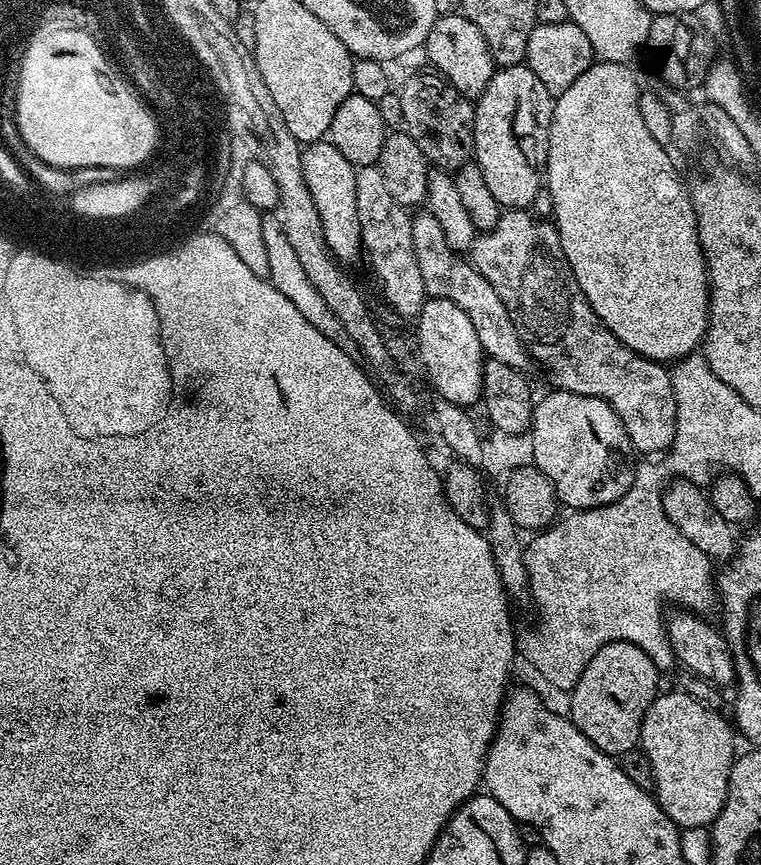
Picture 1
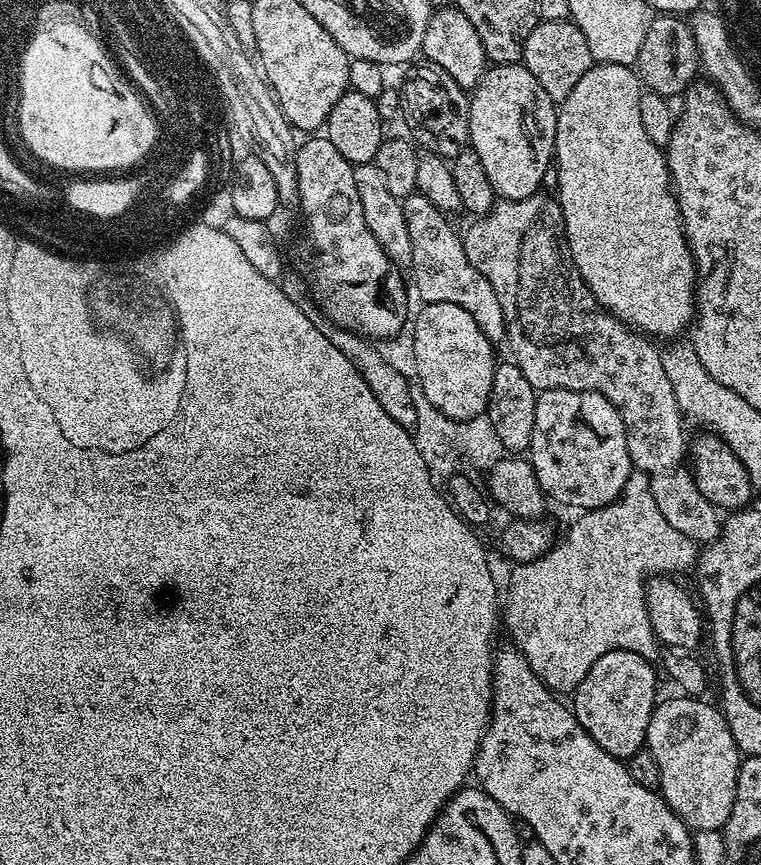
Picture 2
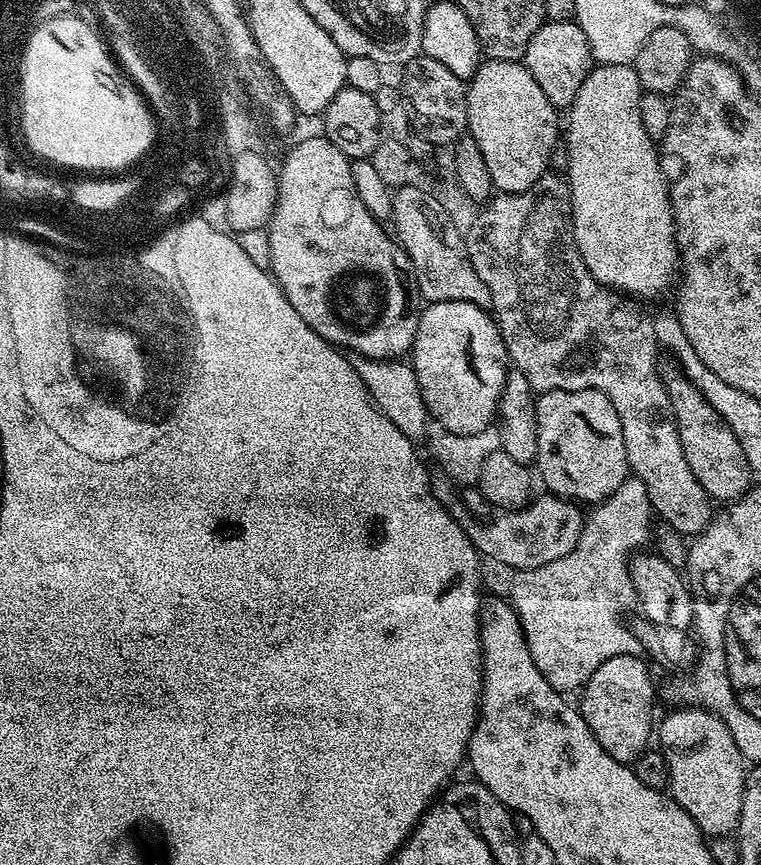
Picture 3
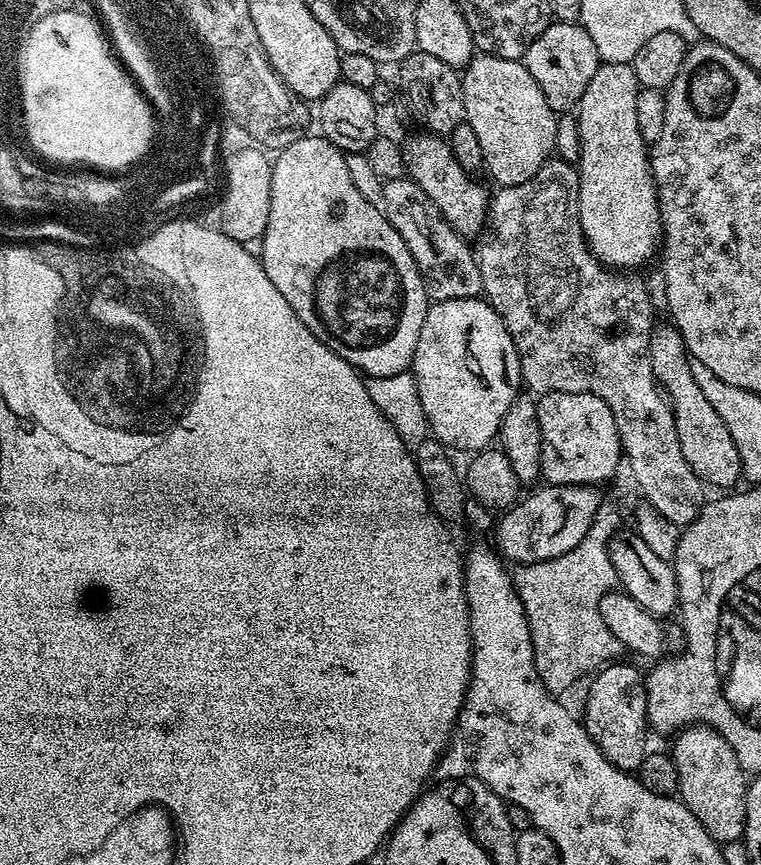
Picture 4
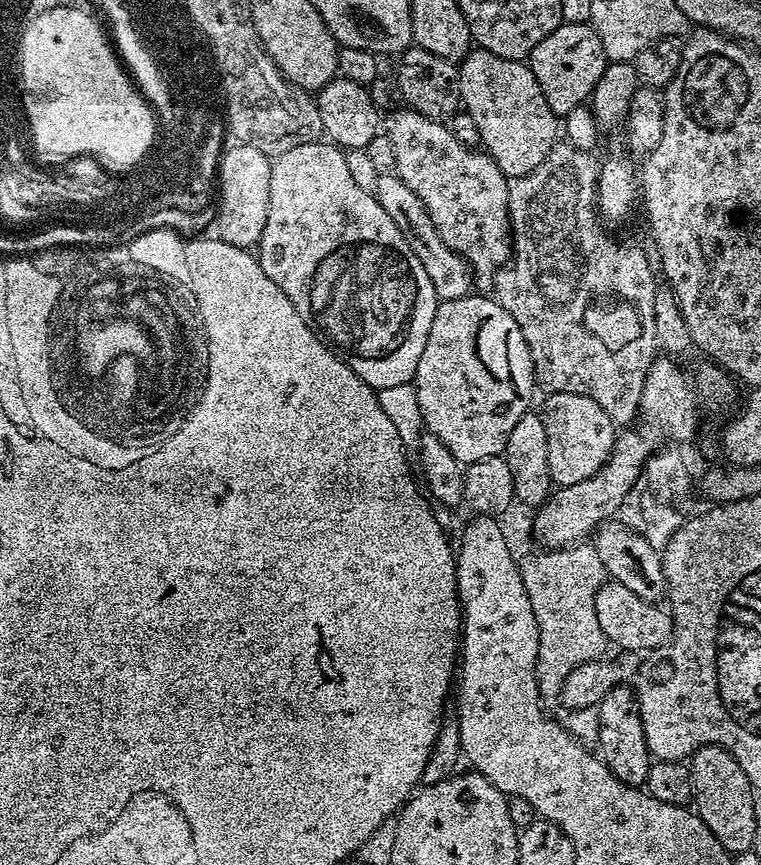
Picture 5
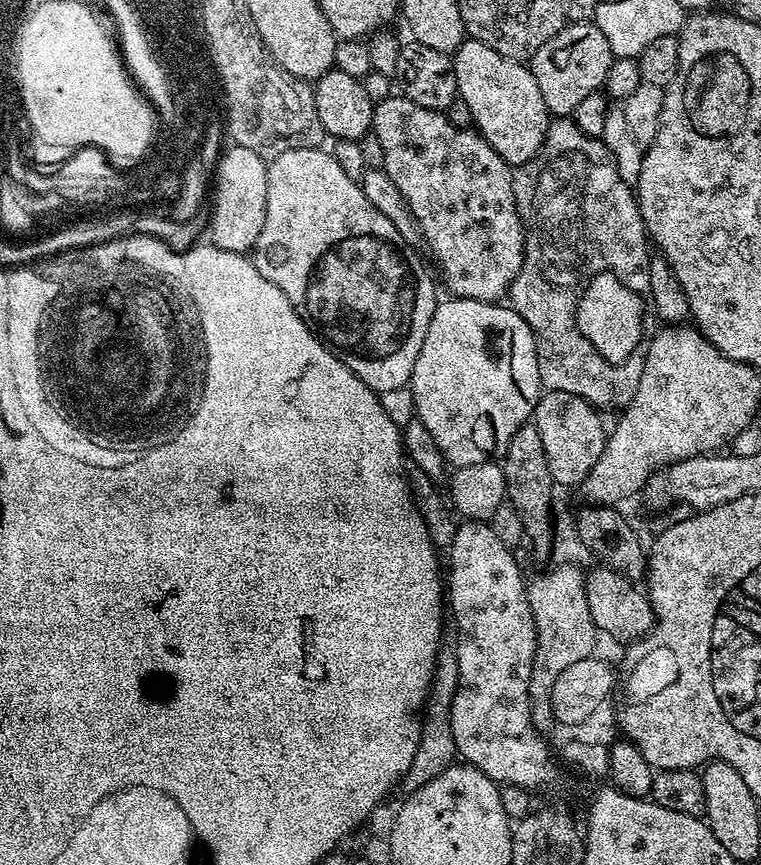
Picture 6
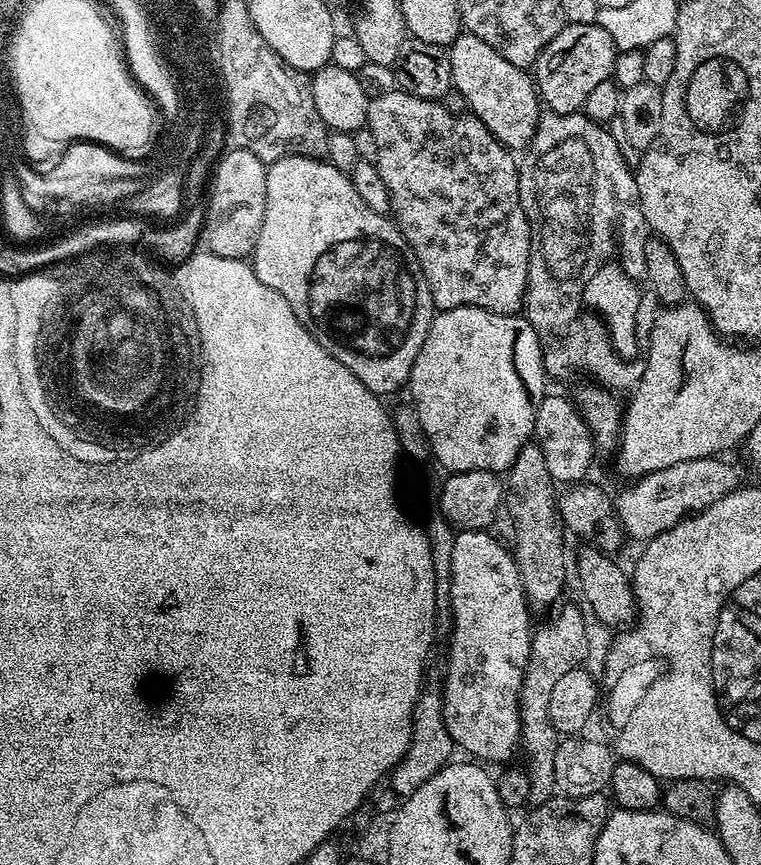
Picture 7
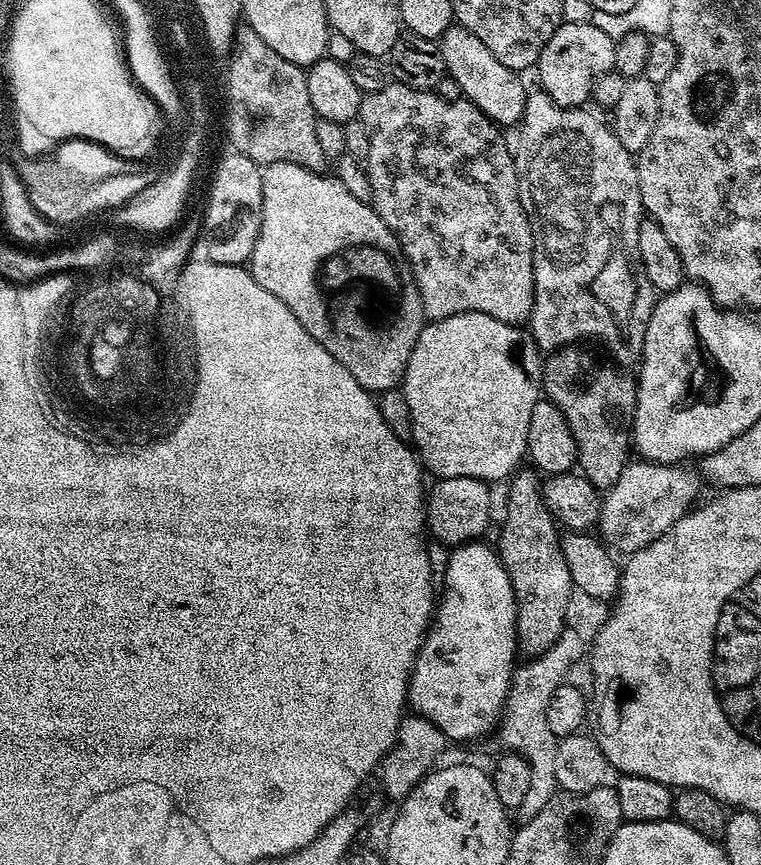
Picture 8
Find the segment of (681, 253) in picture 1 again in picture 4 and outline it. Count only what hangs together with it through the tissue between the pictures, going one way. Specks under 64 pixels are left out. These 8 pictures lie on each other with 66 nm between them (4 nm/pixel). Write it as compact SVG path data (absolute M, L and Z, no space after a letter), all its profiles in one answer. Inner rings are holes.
M601 63L598 70L594 70L594 78L590 78L590 86L586 86L586 90L582 94L580 103L578 105L578 113L580 112L580 160L578 159L578 171L580 173L580 189L578 190L578 210L580 211L580 225L584 231L584 236L588 239L588 247L595 252L597 258L599 258L605 265L611 266L616 270L640 270L644 263L651 258L652 255L657 255L658 249L662 244L662 233L660 231L660 198L656 195L656 179L652 176L652 162L650 159L649 145L645 144L644 139L640 137L640 131L638 130L638 94L640 93L640 83L638 78L634 74L631 64L605 64Z

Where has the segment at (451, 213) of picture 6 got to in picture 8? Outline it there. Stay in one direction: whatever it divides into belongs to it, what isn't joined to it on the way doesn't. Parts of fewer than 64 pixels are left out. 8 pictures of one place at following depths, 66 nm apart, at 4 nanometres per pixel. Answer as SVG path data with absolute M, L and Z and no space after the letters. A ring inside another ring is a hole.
M388 82L377 92L367 93L360 101L358 118L370 134L370 154L366 161L372 191L370 203L382 218L382 222L386 222L386 226L390 226L390 230L398 238L404 257L408 259L408 264L412 267L418 294L422 298L425 317L429 321L434 321L450 318L454 314L477 312L490 314L490 318L498 318L498 322L523 325L531 317L534 302L534 262L532 261L534 242L528 215L520 201L518 160L513 149L512 152L508 149L508 144L500 133L503 131L493 124L492 119L485 112L478 110L478 106L474 106L468 100L461 98L456 101L444 101L435 91L414 90L410 86L395 82Z

